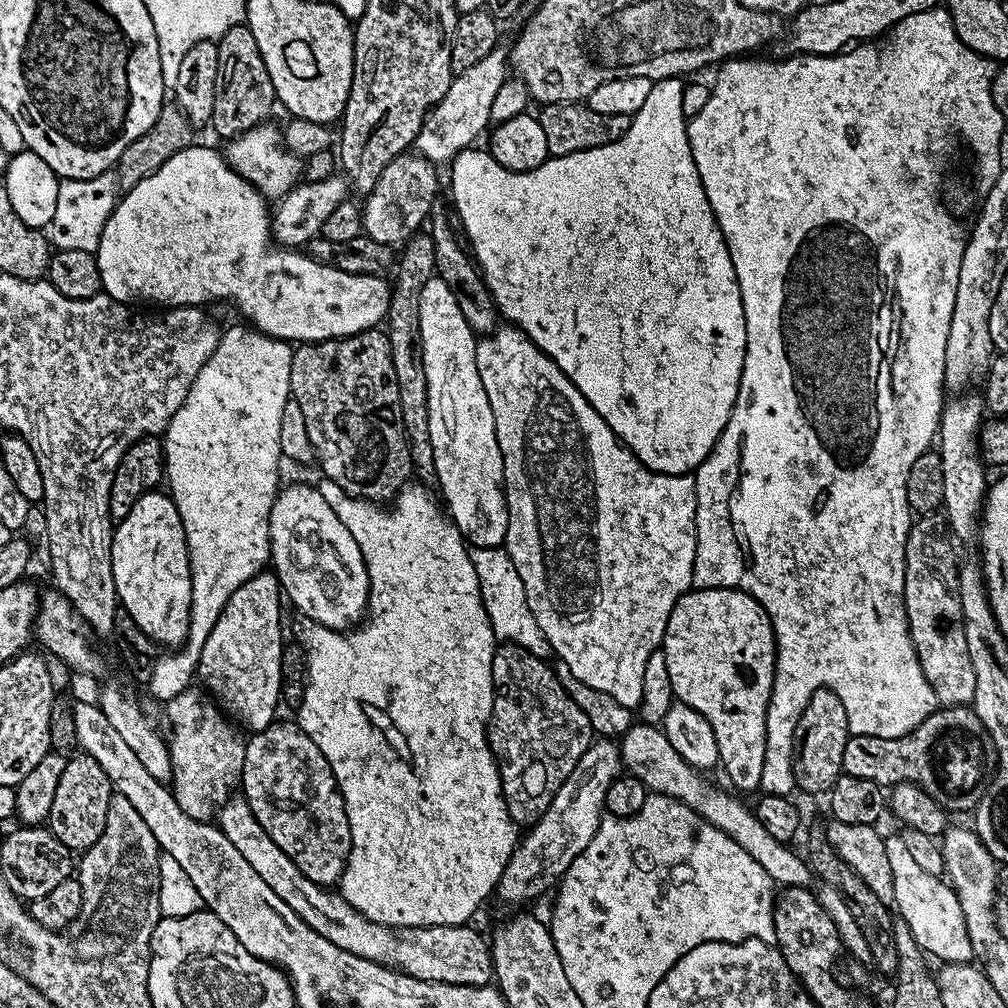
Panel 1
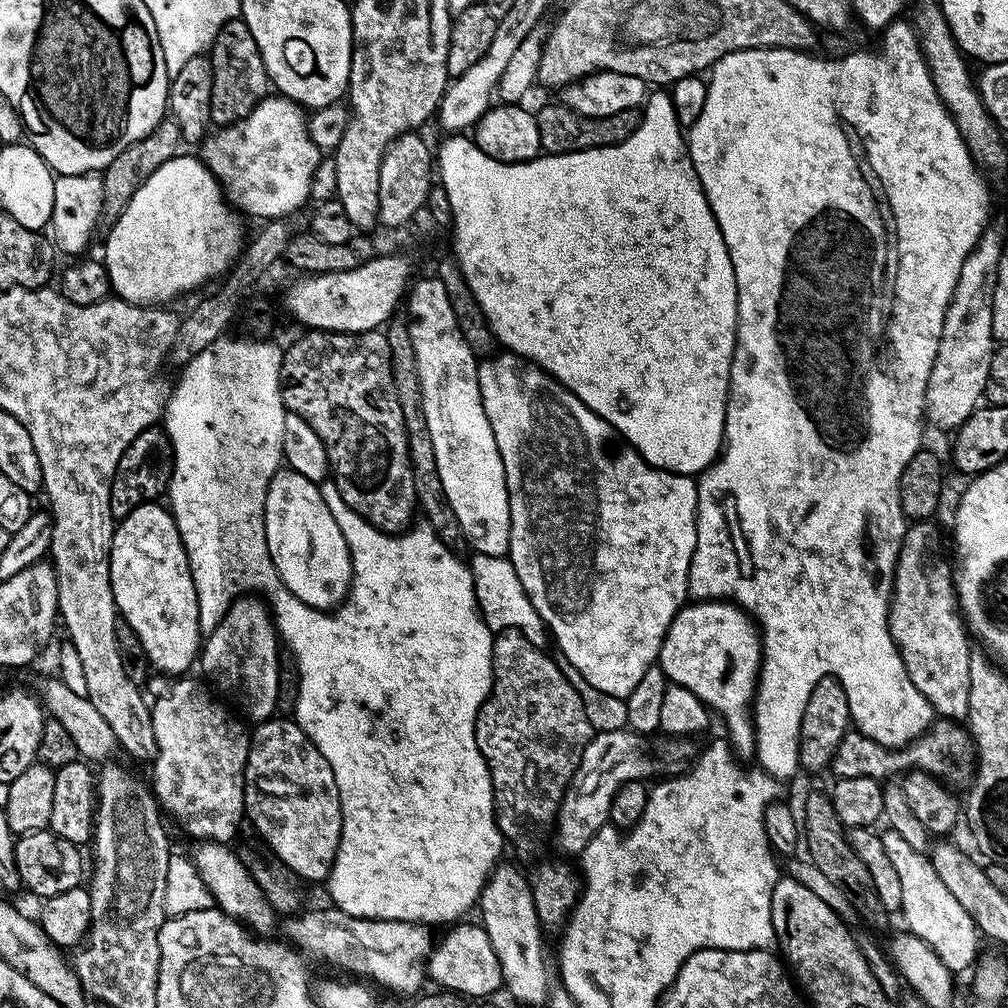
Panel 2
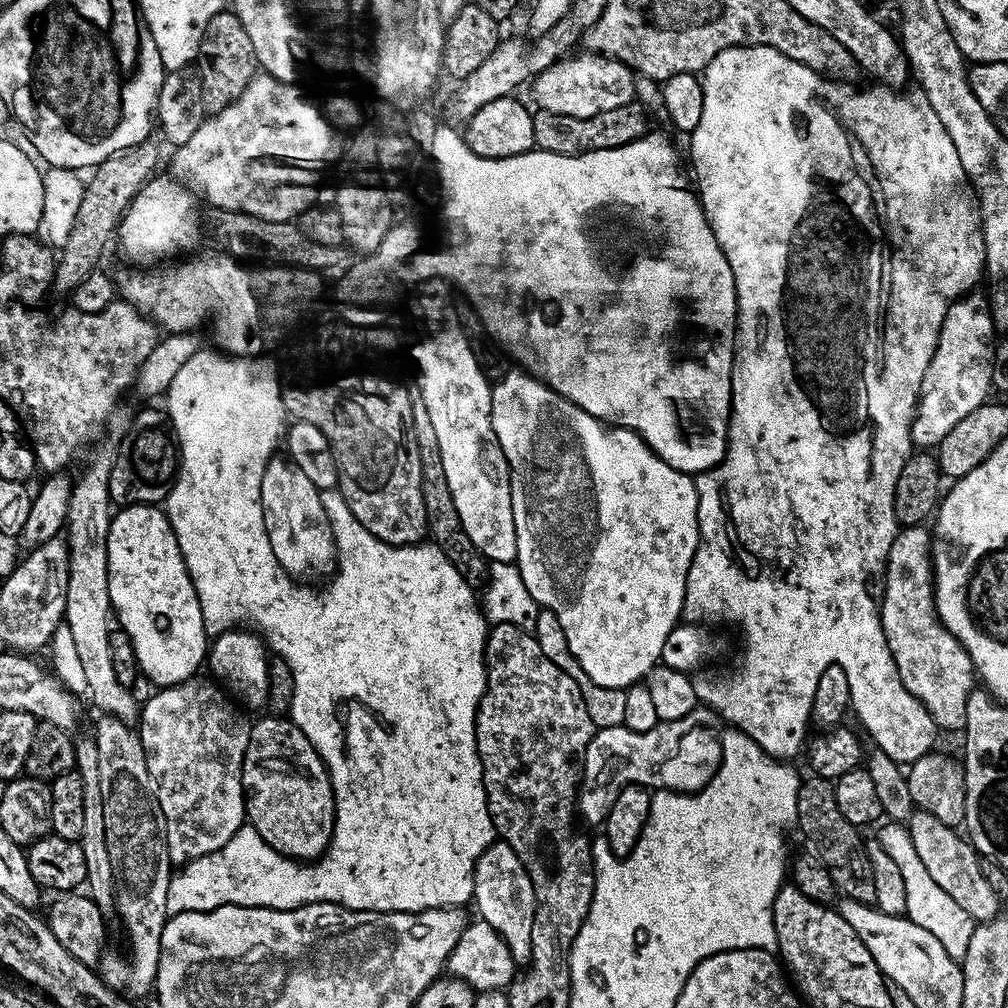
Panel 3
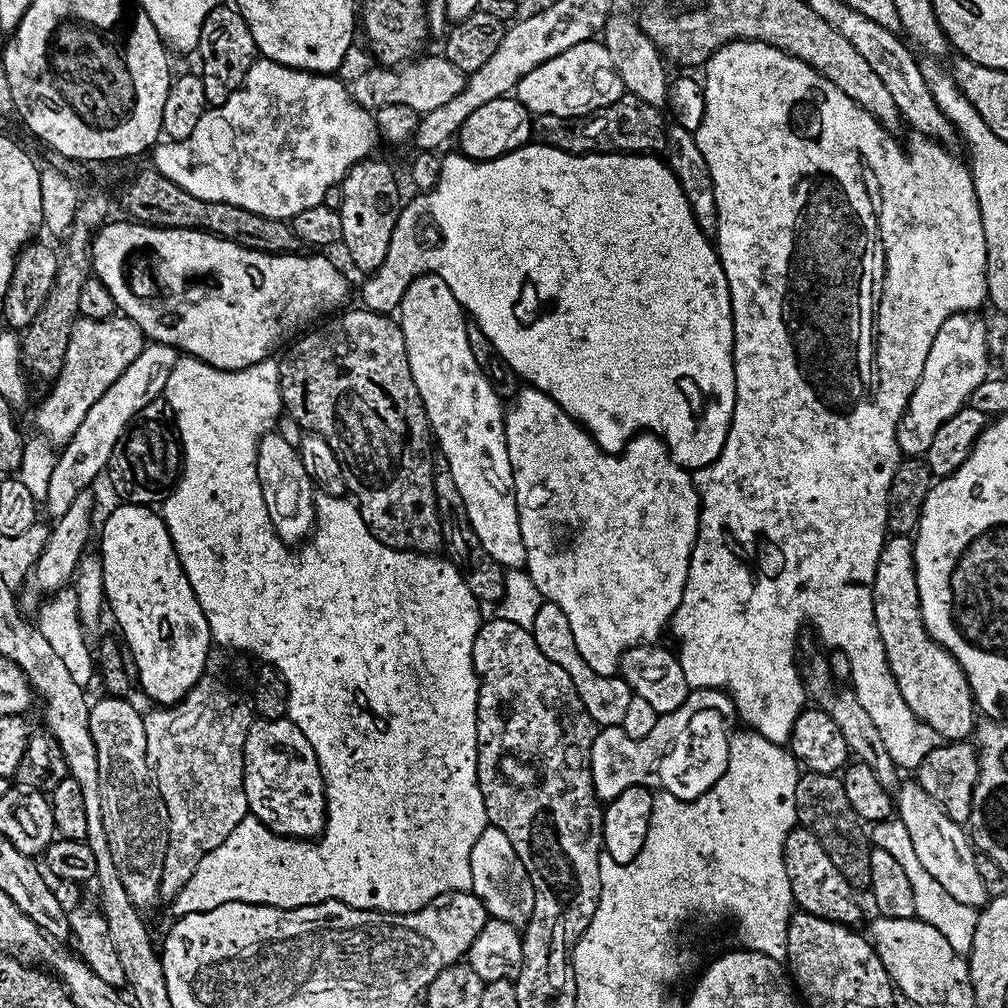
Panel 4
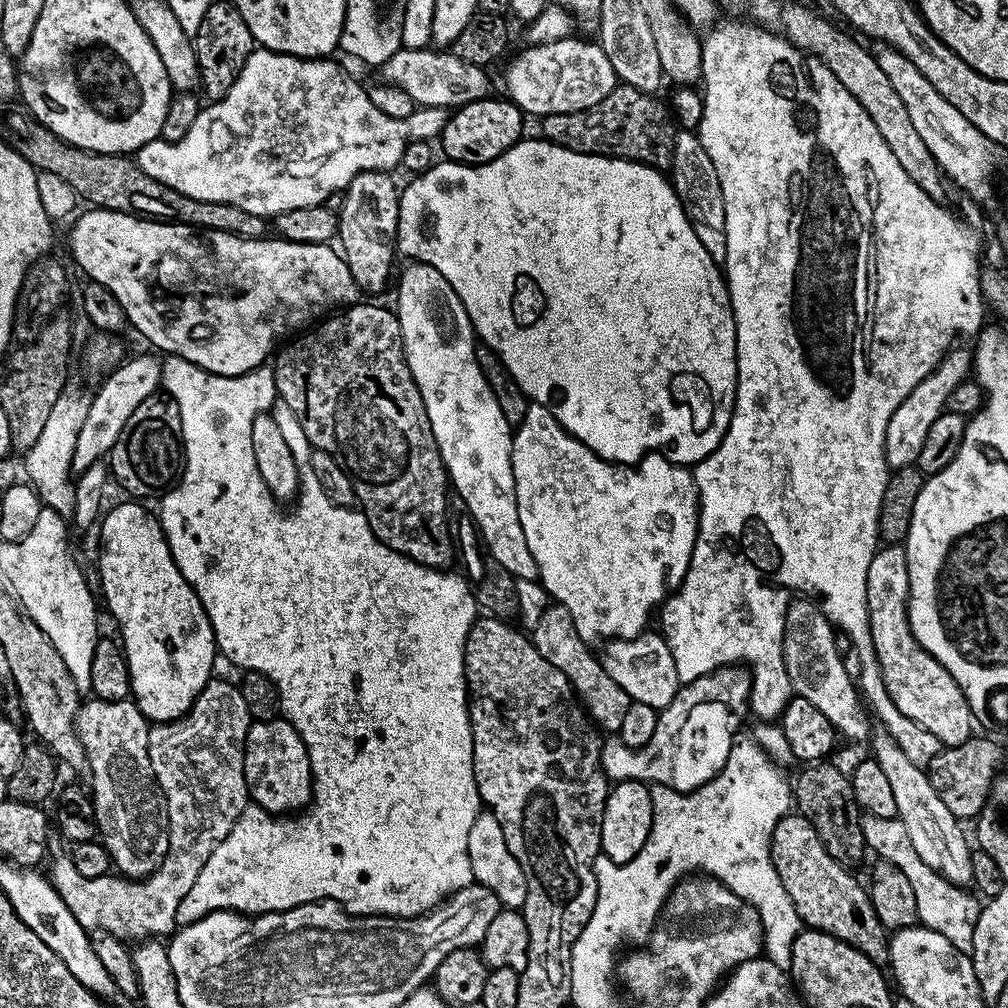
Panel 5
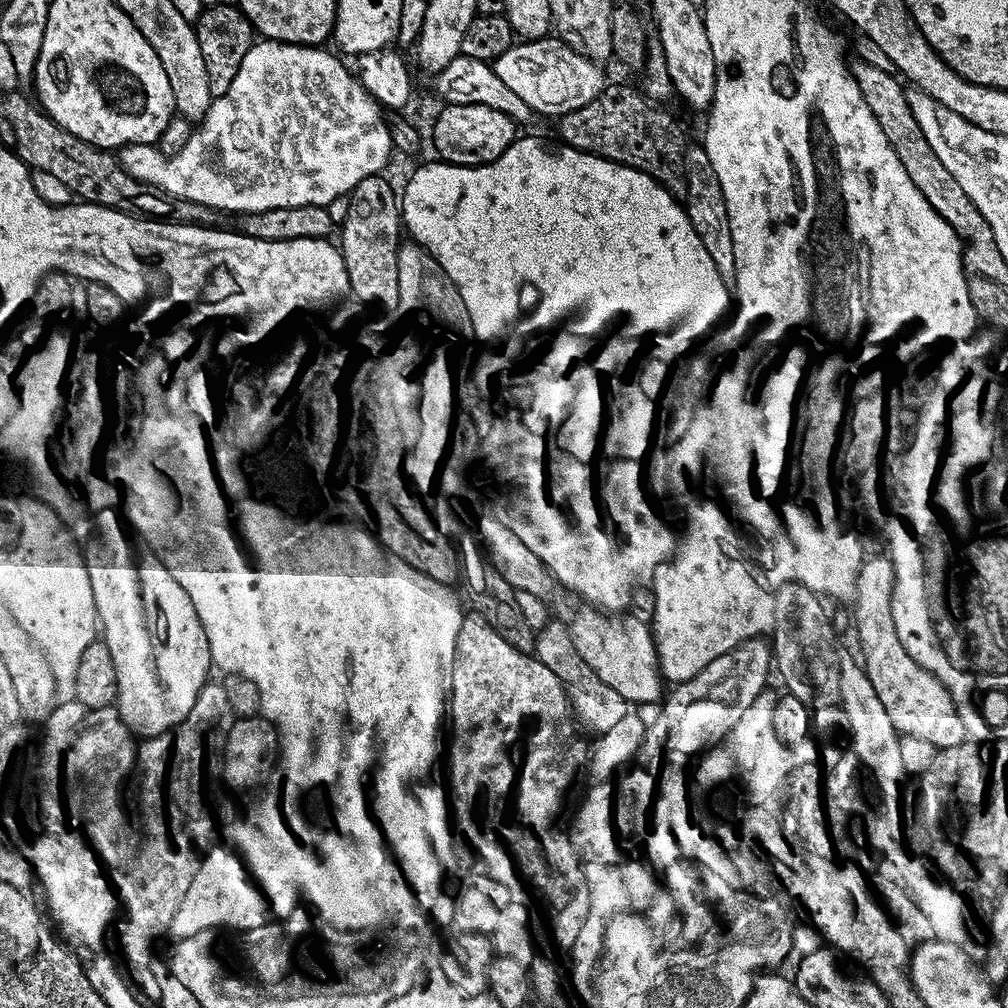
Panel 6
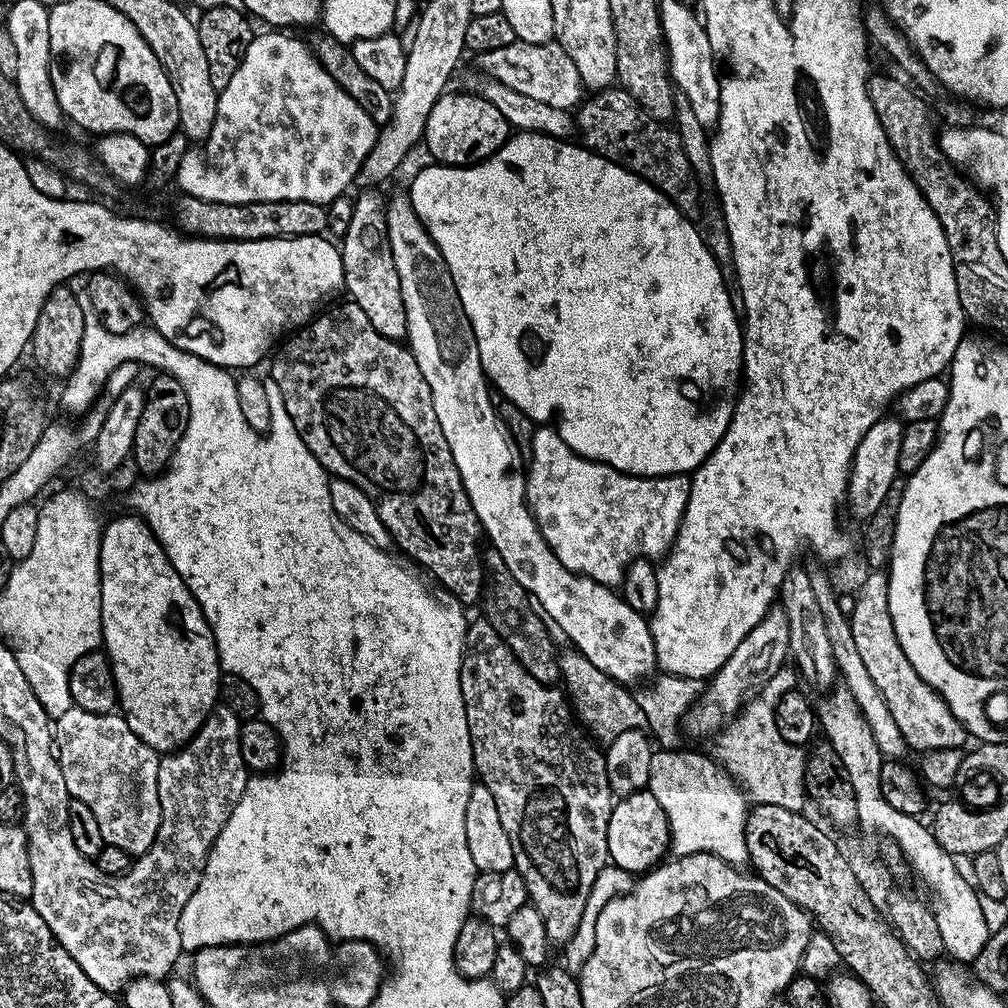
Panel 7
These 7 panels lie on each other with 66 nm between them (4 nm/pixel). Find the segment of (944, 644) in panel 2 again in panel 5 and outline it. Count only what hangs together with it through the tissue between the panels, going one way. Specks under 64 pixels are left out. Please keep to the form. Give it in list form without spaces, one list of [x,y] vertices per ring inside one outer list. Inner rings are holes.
[[[884,544],[877,547],[874,558],[870,562],[870,570],[866,570],[866,602],[868,603],[868,621],[870,622],[870,638],[874,642],[874,650],[876,651],[876,661],[880,667],[880,673],[882,674],[882,682],[886,686],[886,690],[890,694],[890,698],[894,702],[894,706],[898,706],[898,710],[906,718],[910,718],[910,722],[914,722],[917,728],[925,728],[930,730],[930,734],[934,738],[940,740],[941,745],[944,748],[952,748],[962,746],[964,742],[974,736],[974,730],[972,730],[972,724],[974,725],[974,717],[970,706],[966,702],[966,698],[962,694],[962,690],[958,686],[958,682],[954,682],[954,678],[949,672],[946,671],[938,661],[934,659],[931,654],[928,653],[924,647],[914,638],[914,634],[910,630],[910,622],[908,621],[908,591],[910,590],[910,574],[908,573],[908,554],[907,551],[900,544]]]

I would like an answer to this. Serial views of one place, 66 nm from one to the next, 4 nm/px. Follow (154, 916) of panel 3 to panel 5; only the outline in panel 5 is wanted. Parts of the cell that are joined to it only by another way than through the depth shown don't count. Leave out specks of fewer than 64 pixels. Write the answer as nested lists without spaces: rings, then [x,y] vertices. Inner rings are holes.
[[[88,698],[76,711],[76,733],[84,747],[87,771],[92,771],[90,795],[96,811],[99,839],[115,871],[129,880],[142,880],[156,871],[168,853],[168,822],[162,807],[162,793],[156,786],[156,775],[148,753],[149,721],[131,699],[98,700]]]

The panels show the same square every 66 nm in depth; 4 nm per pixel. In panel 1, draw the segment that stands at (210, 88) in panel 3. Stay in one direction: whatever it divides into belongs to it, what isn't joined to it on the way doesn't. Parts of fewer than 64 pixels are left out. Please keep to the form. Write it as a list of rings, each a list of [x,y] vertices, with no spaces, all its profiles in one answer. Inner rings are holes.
[[[247,23],[227,29],[218,39],[218,82],[211,131],[216,131],[223,138],[240,136],[246,130],[265,123],[271,117],[268,115],[272,107],[277,107],[277,104],[274,82],[270,82],[266,62],[262,62],[262,54],[258,50],[258,41]]]

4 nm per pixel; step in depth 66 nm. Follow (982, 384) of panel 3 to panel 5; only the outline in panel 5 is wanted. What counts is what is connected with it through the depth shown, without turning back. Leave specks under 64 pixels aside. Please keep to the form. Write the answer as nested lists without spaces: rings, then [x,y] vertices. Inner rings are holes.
[[[959,346],[953,347],[945,352],[939,366],[933,368],[931,374],[926,378],[922,378],[922,382],[918,382],[918,386],[914,386],[914,390],[910,390],[910,394],[904,399],[902,406],[898,406],[898,410],[894,410],[894,414],[890,414],[884,443],[888,454],[889,469],[910,468],[919,461],[922,446],[926,443],[926,436],[930,434],[930,426],[934,426],[934,422],[946,411],[948,400],[954,394],[954,390],[969,379],[973,368],[973,353],[969,349],[967,352],[966,349],[959,348]]]

